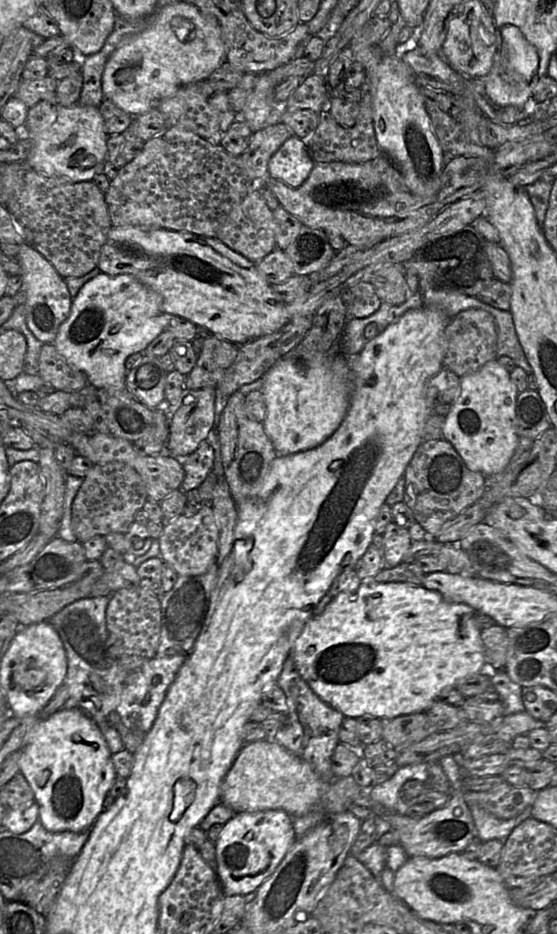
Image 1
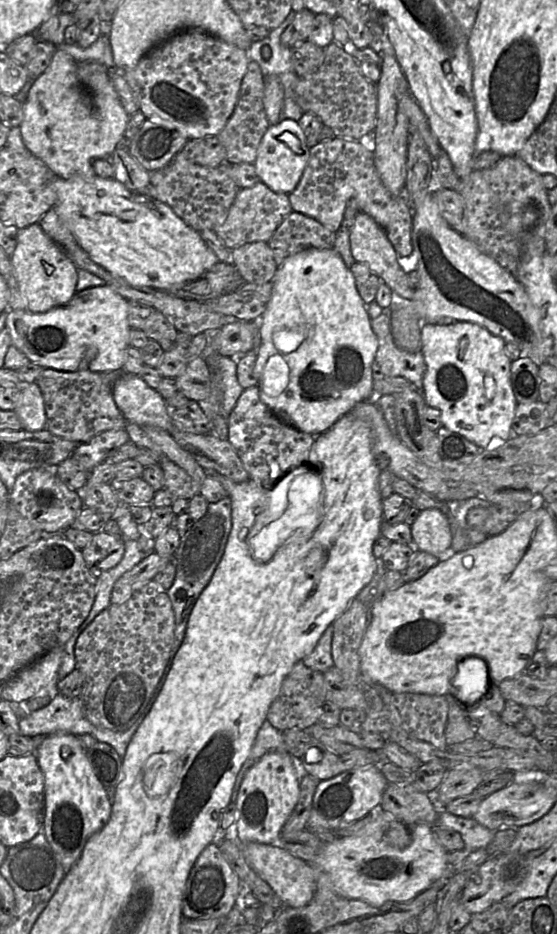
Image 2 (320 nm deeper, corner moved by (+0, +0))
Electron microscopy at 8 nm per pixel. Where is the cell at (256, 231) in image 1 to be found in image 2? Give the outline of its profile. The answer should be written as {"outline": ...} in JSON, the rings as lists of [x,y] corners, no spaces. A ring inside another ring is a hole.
{"outline":[[[266,242],[246,243],[231,250],[232,264],[246,283],[272,282],[278,270],[273,252]]]}

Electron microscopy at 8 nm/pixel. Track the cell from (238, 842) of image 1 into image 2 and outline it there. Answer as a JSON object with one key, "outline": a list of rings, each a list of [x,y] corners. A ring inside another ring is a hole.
{"outline":[[[272,751],[262,756],[245,774],[236,801],[236,834],[241,843],[258,842],[273,844],[300,795],[300,780],[297,777],[292,757],[288,753]]]}

